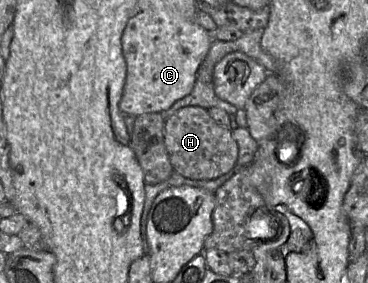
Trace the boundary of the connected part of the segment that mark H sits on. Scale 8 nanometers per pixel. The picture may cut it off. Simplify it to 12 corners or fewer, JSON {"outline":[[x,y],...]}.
{"outline":[[205,108],[165,121],[173,170],[212,180],[238,158],[232,130]]}

